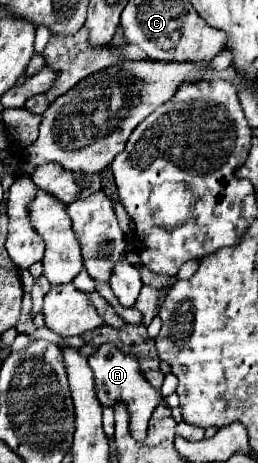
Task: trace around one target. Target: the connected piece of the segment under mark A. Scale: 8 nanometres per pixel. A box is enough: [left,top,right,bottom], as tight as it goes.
[90,344,164,442]

